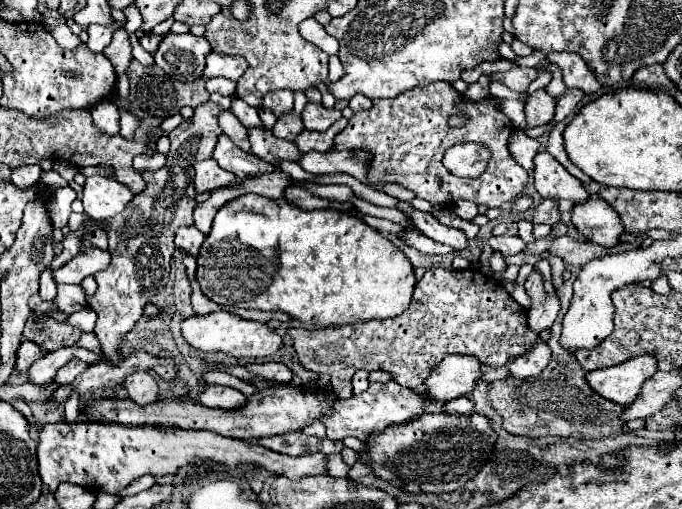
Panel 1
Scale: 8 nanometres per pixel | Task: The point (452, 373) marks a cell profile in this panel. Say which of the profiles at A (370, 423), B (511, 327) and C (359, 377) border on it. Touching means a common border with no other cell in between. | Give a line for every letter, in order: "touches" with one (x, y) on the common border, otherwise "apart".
A: touches (430, 398)
B: touches (444, 358)
C: apart

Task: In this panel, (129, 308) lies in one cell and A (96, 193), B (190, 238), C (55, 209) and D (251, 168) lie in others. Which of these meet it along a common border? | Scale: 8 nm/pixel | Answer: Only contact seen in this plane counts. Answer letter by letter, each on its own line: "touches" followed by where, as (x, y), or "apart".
A: touches (122, 210)
B: touches (178, 229)
C: apart
D: touches (215, 144)

